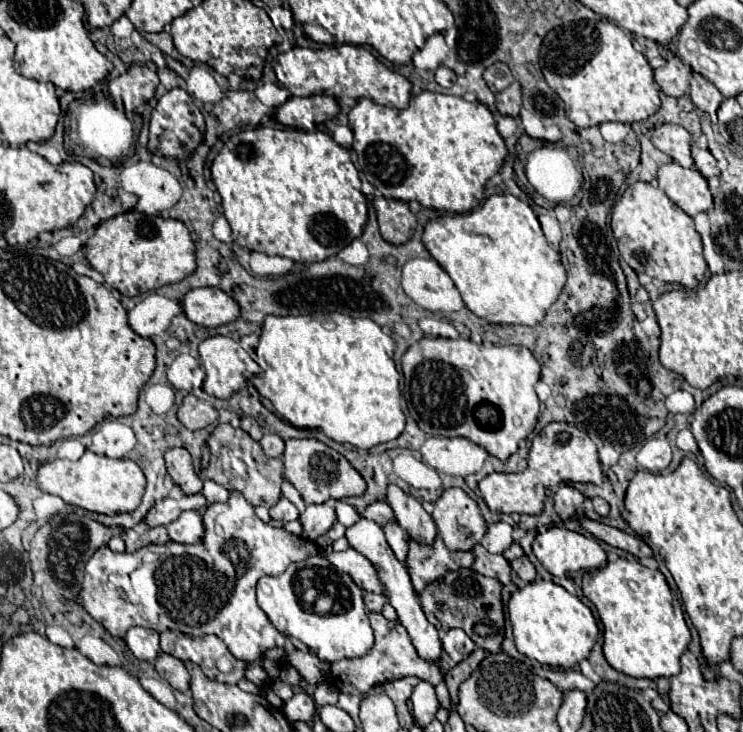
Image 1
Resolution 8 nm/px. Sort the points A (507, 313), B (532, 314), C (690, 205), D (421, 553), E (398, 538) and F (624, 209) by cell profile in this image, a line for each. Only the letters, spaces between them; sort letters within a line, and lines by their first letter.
A B
C
D
E
F

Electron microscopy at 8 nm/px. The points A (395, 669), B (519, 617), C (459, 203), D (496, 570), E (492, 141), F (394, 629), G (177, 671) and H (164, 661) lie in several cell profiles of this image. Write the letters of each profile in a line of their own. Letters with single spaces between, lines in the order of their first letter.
A F
B
C E
D
G H

